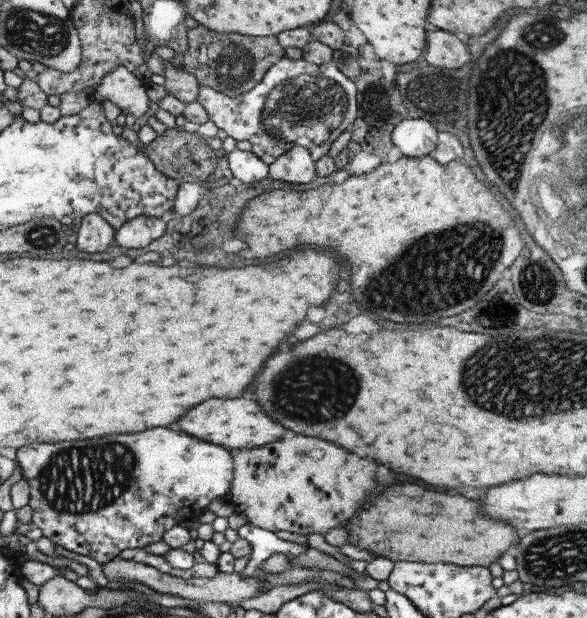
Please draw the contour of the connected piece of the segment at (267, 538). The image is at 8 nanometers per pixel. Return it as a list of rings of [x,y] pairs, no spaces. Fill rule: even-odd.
[[[251,523],[242,525],[236,532],[238,537],[246,540],[253,549],[243,571],[238,573],[242,578],[253,576],[263,561],[273,553],[284,554],[289,558],[299,555],[307,548],[305,545],[279,539],[274,532],[255,527]]]

